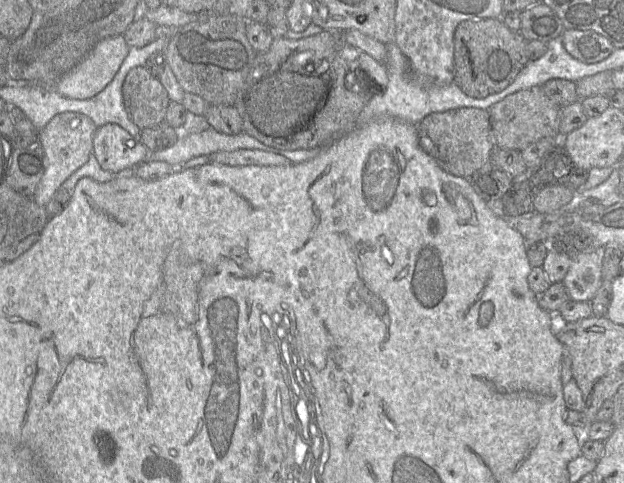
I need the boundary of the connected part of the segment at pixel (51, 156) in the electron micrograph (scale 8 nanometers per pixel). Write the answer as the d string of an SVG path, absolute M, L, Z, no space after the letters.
M63 112L55 115L39 131L39 145L45 156L45 171L31 197L39 206L45 207L62 183L83 166L93 151L93 137L97 126L88 116L77 112Z

